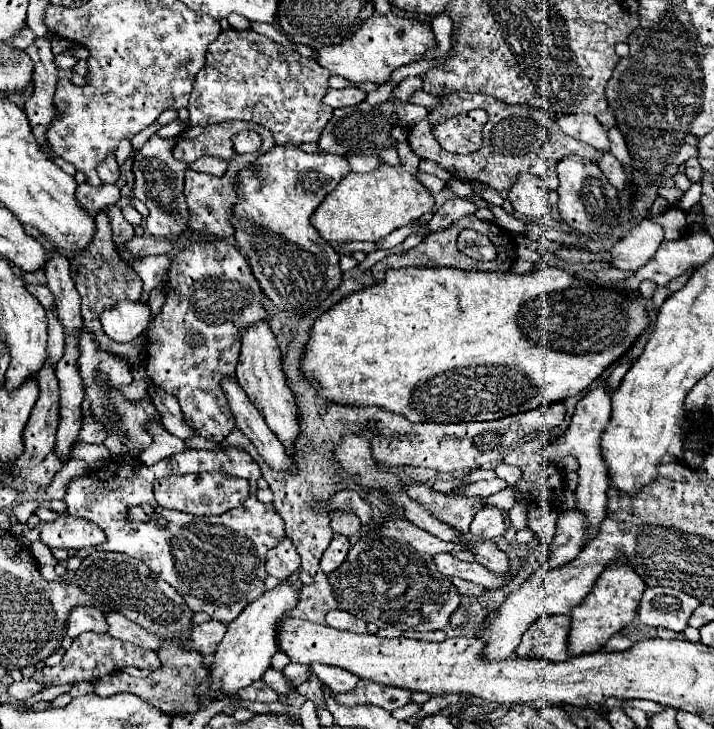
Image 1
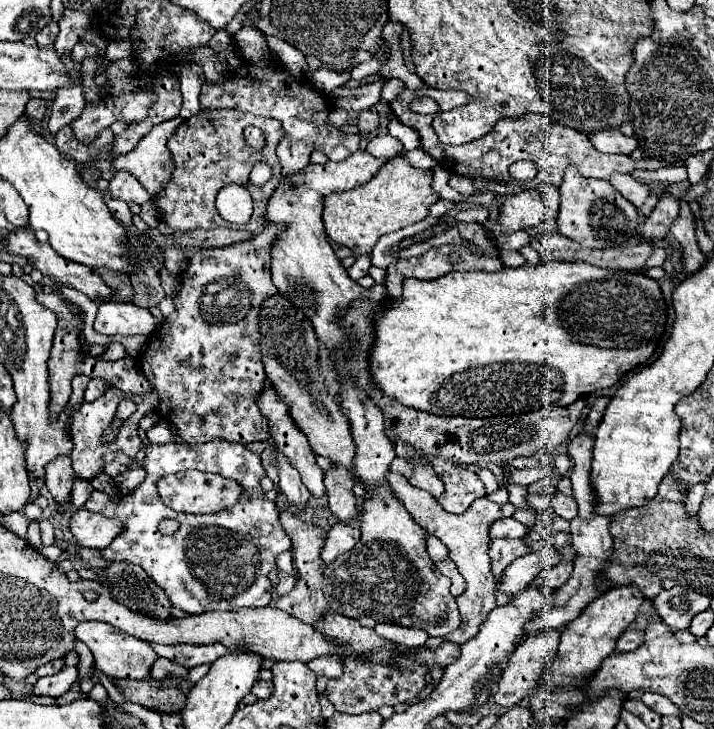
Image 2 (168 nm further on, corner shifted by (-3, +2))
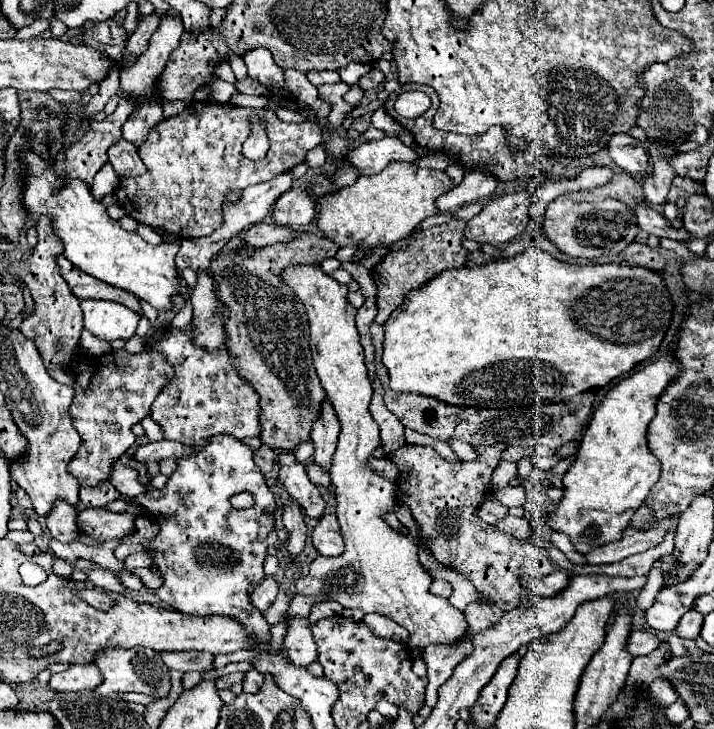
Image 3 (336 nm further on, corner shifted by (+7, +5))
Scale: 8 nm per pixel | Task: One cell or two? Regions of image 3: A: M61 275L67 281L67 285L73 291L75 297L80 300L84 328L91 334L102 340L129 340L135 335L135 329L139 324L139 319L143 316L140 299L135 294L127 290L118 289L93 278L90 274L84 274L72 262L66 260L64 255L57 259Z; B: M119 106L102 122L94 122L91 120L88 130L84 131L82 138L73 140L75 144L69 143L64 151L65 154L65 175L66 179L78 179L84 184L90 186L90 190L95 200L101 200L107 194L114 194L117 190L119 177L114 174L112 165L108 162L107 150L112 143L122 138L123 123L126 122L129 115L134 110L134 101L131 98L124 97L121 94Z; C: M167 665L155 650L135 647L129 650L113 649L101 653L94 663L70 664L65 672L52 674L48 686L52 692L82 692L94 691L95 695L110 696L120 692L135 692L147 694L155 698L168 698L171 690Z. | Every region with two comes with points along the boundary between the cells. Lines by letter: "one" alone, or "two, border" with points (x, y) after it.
A: two, border (80, 301), (87, 298), (117, 301), (132, 309), (139, 317)
B: two, border (107, 162), (92, 177), (90, 187)
C: two, border (94, 662), (103, 678), (102, 682), (93, 690)

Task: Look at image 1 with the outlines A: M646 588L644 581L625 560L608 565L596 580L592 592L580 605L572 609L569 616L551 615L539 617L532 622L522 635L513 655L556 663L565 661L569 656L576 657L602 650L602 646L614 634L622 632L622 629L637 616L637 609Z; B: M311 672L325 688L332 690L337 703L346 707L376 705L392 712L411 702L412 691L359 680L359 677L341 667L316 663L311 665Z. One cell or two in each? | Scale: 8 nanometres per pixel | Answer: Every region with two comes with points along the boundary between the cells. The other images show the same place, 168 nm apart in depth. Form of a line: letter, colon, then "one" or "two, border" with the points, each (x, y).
A: two, border (569, 616), (566, 644), (568, 656)
B: two, border (359, 680), (350, 690), (333, 694)

